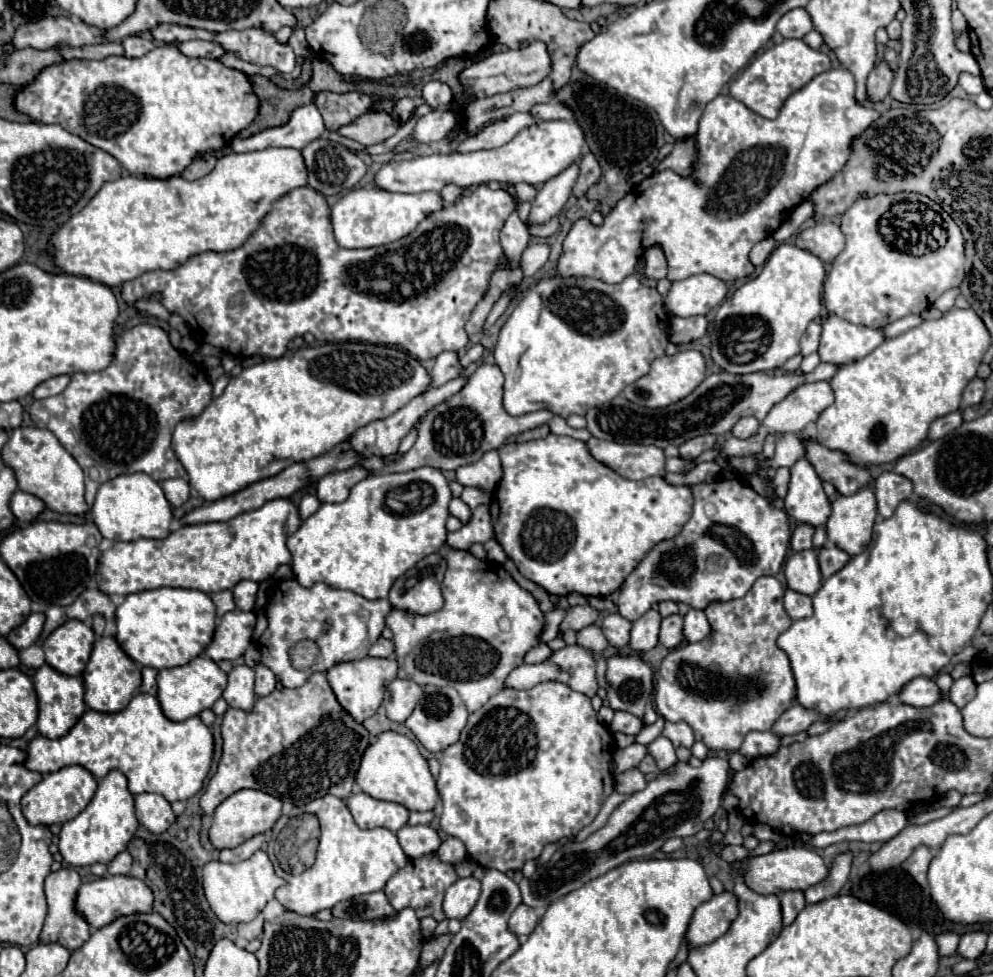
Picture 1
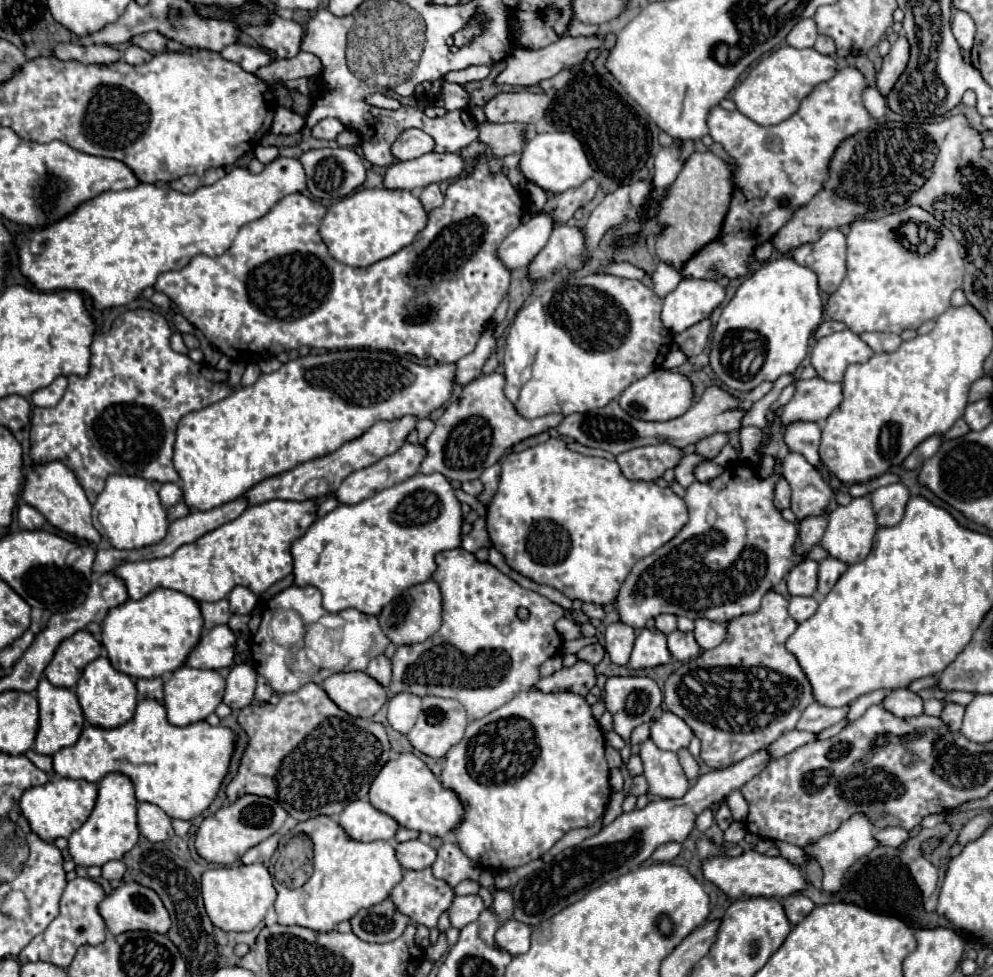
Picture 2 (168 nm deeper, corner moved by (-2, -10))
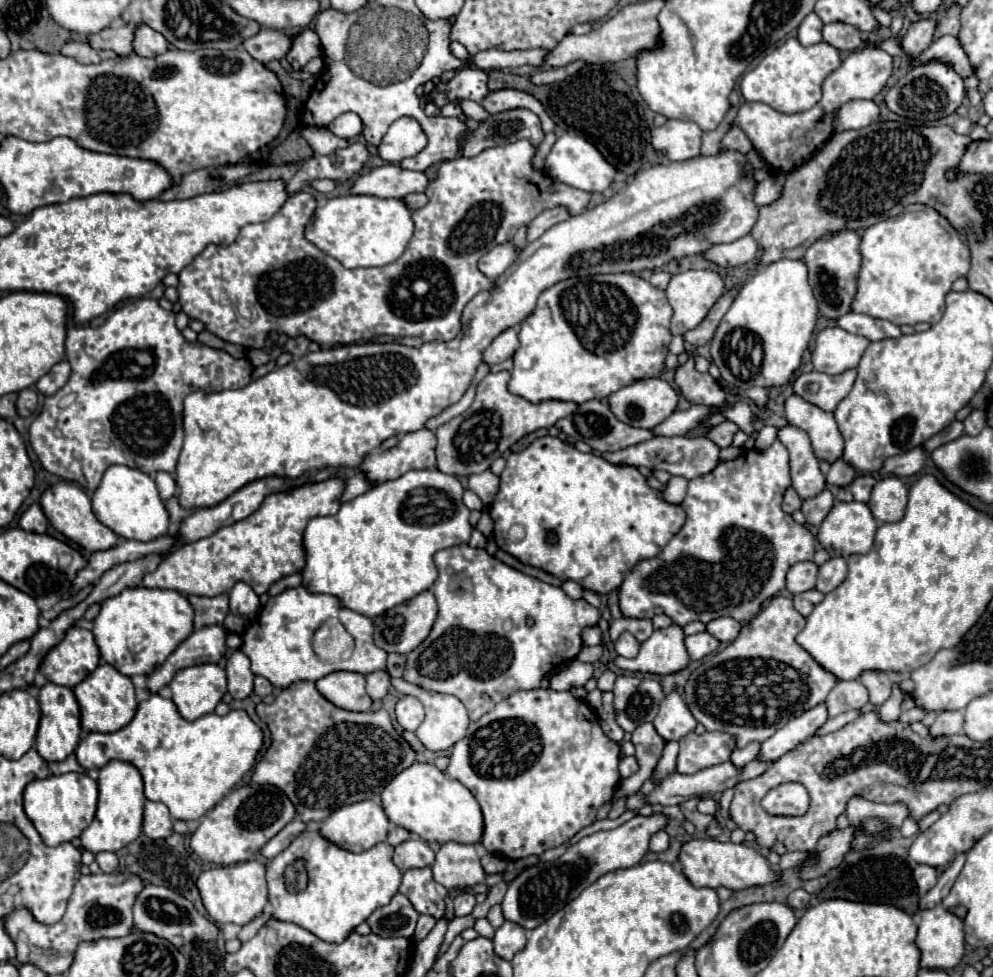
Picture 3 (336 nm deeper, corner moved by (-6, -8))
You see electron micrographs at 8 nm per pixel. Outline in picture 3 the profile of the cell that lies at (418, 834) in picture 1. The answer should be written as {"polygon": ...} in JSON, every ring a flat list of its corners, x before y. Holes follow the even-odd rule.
{"polygon":[[409,839,409,841,395,847,393,861,401,871,407,871,413,867,431,867,435,861,435,853,427,845,427,841]]}

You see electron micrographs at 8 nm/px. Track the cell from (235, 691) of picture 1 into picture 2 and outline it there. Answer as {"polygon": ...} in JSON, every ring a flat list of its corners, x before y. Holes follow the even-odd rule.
{"polygon":[[247,663,233,665,227,677,227,689,225,689,223,703,227,703,231,709,247,707,253,701,255,679,257,679,257,673,251,665]]}

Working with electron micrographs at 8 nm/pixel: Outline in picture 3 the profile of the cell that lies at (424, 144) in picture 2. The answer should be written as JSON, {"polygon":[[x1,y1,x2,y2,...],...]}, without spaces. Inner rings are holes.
{"polygon":[[413,117,397,119,379,145,379,157,389,163,401,163,407,157,415,157,425,149,427,137,421,133,421,125]]}

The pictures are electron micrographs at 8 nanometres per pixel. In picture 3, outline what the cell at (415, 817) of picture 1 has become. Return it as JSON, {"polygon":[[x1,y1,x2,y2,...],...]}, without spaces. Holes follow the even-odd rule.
{"polygon":[[397,827,397,829,393,829,391,833,389,833,389,837,387,837,387,843,389,845,399,845,399,843,403,843,403,841,407,841,411,837,411,833,407,831,407,829,401,829,401,827]]}

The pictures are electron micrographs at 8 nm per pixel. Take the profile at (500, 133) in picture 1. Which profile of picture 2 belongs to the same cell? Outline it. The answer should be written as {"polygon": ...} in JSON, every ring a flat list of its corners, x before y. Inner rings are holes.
{"polygon":[[431,151,411,161,393,163,383,177,383,185,385,189,413,191,413,189,427,187,431,183,455,179,461,175,463,169,465,163,459,155]]}

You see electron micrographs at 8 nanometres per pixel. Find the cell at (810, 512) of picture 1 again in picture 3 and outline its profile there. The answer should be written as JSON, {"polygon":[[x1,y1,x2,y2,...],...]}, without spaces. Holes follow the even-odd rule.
{"polygon":[[787,425,779,429,779,441,789,451,791,479,797,495,801,499,809,499,821,493,821,489,825,489,827,483,825,483,825,475,819,469,819,461,811,449,807,433,793,425]]}

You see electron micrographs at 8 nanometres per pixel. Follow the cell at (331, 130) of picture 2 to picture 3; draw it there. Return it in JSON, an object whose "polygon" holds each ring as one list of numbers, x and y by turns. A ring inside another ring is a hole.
{"polygon":[[343,113,343,115,337,117,327,129,329,129,331,133,335,133,337,137,351,139,351,137,355,137,355,135,361,133,361,119,359,119,359,115,355,115,355,113]]}

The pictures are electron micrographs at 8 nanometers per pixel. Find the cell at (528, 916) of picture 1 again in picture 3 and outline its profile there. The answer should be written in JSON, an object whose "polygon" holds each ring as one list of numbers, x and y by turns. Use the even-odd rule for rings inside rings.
{"polygon":[[505,921,493,937,493,945,495,945,495,953,507,961,513,959,515,953,519,953,521,949,525,949,527,945,527,931,513,923,513,921]]}

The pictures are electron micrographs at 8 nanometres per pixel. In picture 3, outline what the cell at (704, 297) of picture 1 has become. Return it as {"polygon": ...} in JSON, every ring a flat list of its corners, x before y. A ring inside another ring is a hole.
{"polygon":[[685,271,673,275,665,293,673,307,671,333,685,335,705,319,715,301,725,293,725,285,713,271]]}

